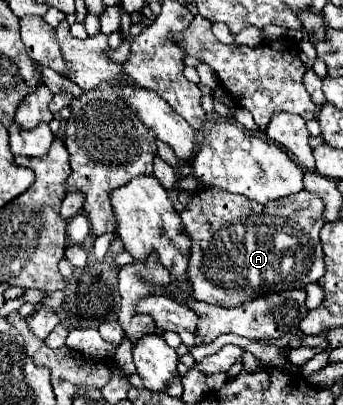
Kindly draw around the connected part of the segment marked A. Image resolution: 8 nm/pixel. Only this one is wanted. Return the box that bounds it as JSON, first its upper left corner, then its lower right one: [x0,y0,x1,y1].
[180,187,324,307]

